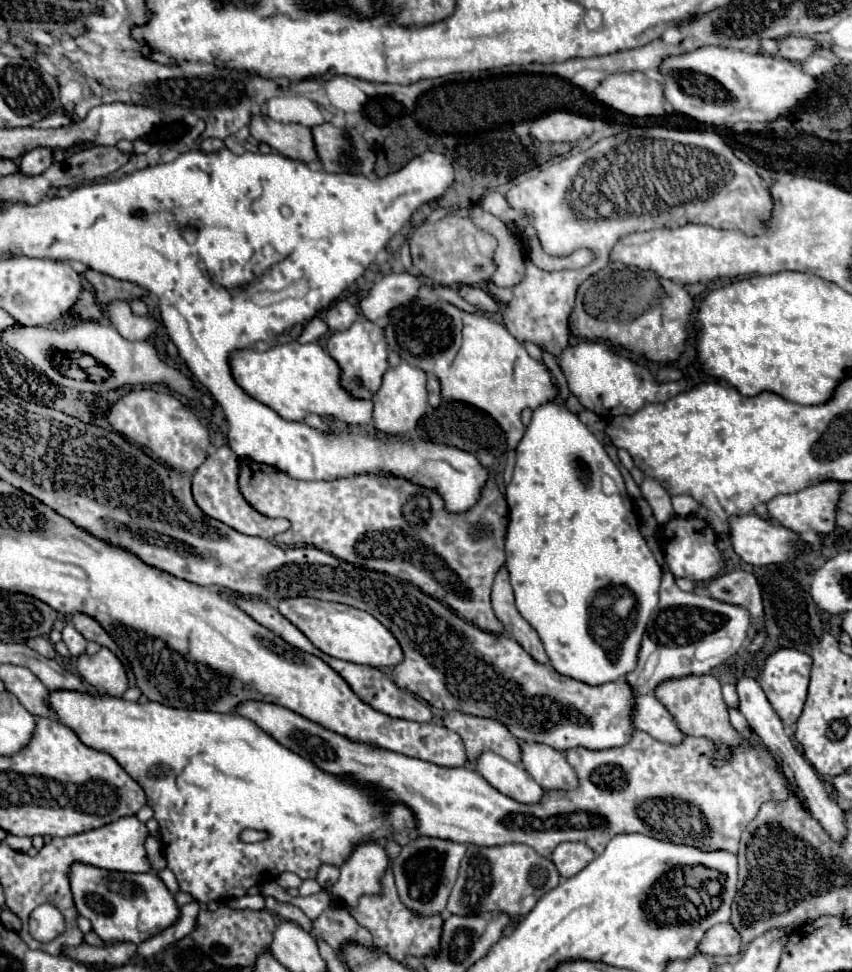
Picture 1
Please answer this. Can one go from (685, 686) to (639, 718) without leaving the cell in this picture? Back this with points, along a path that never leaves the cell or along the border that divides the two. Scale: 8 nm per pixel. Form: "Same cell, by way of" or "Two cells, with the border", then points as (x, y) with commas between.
Two cells, with the border (654, 693), (660, 700), (660, 703), (663, 703), (664, 707), (668, 708), (668, 711), (674, 716), (677, 726), (687, 736)

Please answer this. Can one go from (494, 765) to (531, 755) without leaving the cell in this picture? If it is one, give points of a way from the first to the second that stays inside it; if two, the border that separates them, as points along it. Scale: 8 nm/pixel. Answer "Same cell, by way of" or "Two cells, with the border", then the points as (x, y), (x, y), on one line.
Two cells, with the border (521, 764), (534, 778), (534, 781), (545, 790)

